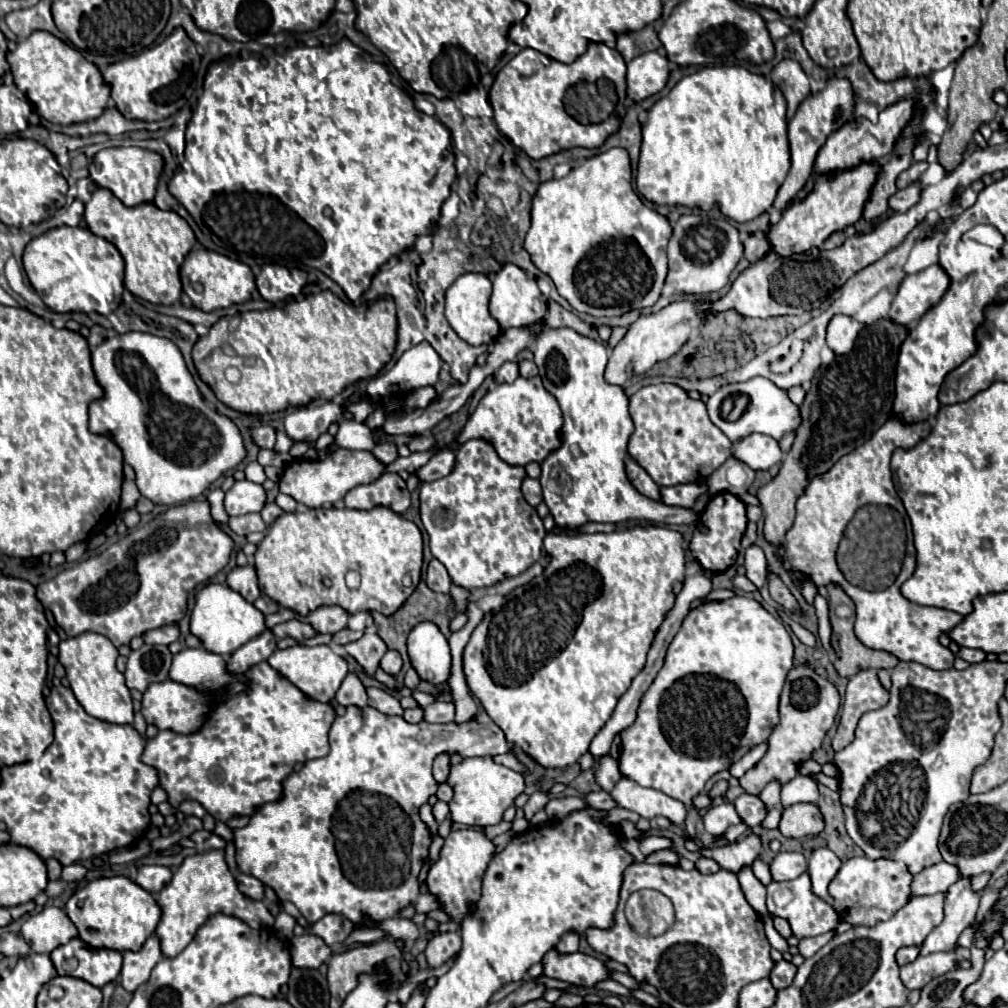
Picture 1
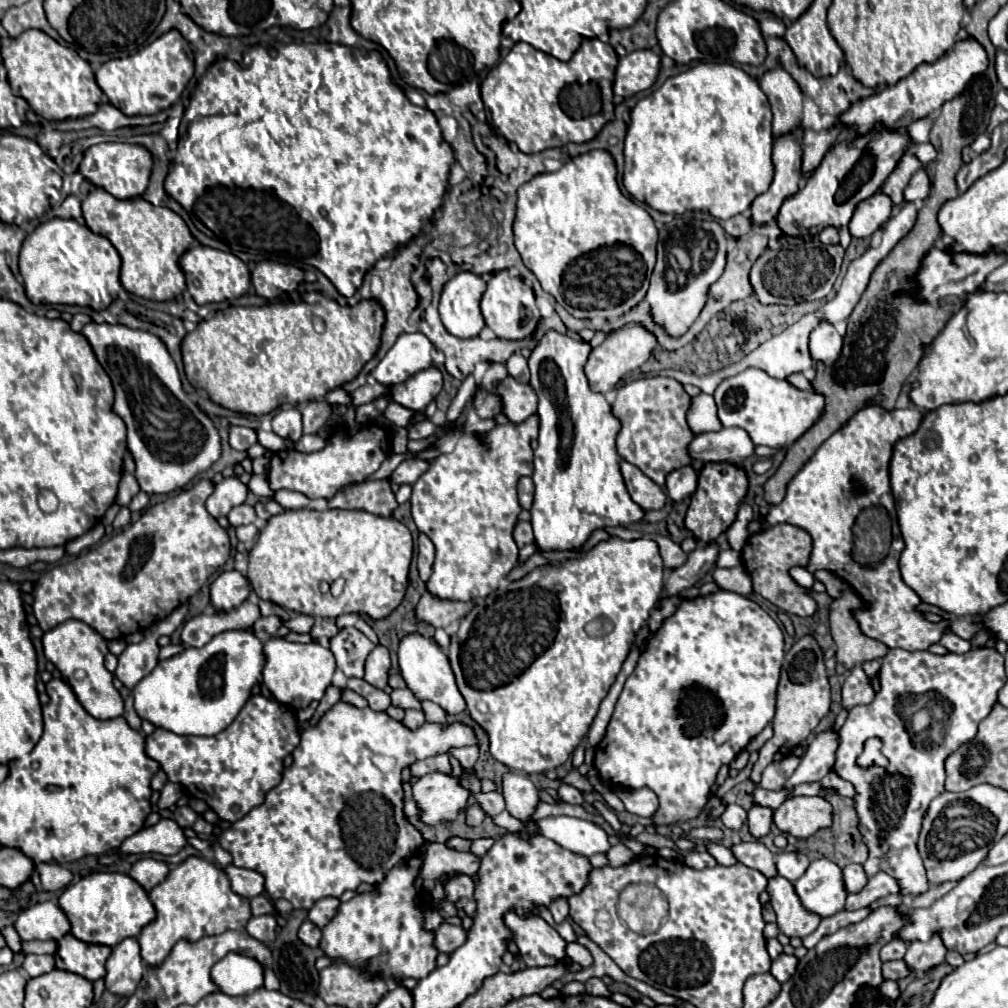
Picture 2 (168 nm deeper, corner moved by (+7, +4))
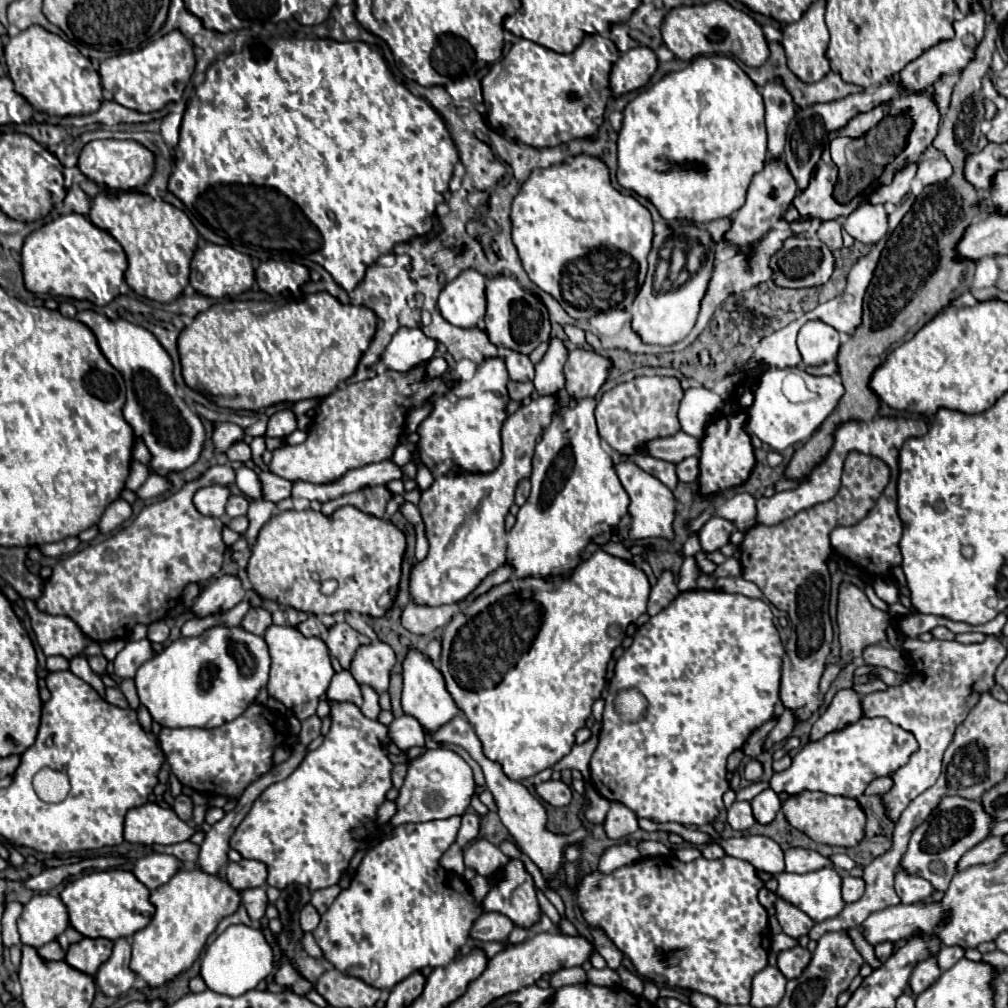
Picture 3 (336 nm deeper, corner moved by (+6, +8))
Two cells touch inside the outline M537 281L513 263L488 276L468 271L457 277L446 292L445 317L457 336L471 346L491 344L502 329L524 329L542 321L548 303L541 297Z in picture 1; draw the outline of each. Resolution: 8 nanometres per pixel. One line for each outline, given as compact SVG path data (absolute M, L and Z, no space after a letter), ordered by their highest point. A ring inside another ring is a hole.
M505 263L501 270L492 274L492 294L489 302L489 313L501 329L524 329L535 323L542 321L548 312L548 303L541 297L541 292L537 288L537 281L525 270L513 263Z
M468 271L457 277L446 292L445 317L457 336L471 346L491 344L501 334L501 326L489 313L489 302L492 294L491 276Z

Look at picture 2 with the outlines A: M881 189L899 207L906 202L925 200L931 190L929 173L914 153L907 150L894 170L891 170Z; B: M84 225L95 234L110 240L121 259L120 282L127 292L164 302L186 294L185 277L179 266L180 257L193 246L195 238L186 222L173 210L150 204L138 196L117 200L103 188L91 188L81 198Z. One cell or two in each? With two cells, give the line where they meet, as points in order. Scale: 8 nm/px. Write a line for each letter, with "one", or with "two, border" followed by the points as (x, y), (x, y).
A: two, border (923, 167), (904, 186), (902, 191), (903, 202)
B: one

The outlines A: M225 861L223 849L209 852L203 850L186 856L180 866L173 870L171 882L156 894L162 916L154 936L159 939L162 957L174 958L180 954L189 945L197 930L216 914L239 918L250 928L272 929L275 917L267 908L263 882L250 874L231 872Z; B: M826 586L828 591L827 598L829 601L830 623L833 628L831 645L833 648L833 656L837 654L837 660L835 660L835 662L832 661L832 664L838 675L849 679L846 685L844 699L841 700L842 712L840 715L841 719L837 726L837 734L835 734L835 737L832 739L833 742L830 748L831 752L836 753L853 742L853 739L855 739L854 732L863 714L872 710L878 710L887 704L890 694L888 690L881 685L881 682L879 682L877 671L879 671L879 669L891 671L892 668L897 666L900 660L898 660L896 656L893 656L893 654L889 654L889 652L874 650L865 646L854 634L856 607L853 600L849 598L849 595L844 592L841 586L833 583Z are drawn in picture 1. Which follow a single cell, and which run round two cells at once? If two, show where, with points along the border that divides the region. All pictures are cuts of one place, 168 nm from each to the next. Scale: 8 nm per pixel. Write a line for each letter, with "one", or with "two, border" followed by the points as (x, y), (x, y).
A: two, border (235, 874), (237, 886), (245, 895), (252, 899), (264, 901)
B: two, border (877, 670), (870, 667), (860, 669), (849, 679)

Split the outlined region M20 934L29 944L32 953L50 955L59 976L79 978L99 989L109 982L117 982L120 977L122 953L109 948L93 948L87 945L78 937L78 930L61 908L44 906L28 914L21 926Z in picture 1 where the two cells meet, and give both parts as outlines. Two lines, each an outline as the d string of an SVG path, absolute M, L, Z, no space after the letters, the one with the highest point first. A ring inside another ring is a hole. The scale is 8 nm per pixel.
M44 906L28 914L21 926L21 936L32 953L50 955L50 952L78 937L78 930L61 908Z
M72 938L50 952L57 975L79 978L101 988L118 981L122 965L122 953L109 948L93 948L81 938Z

